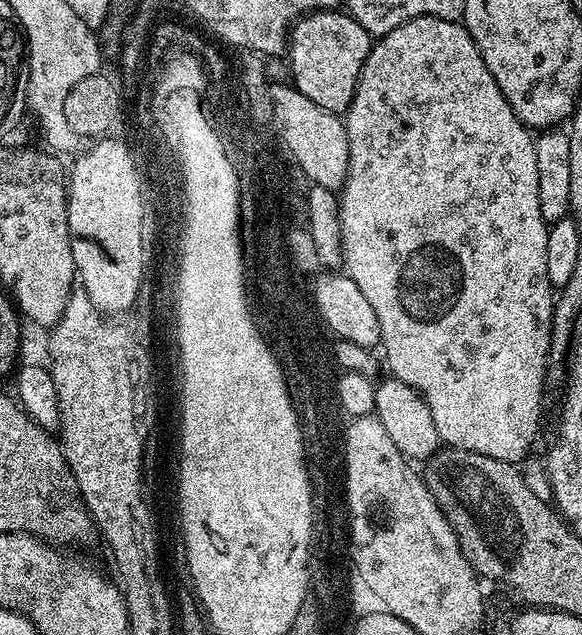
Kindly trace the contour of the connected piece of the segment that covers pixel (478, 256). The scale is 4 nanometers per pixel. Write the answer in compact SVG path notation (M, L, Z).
M418 17L401 23L401 27L393 27L385 36L378 38L372 44L369 55L363 64L363 70L359 73L359 82L355 88L355 94L351 104L347 107L345 114L347 127L347 138L349 139L349 171L347 182L343 185L338 194L339 202L339 239L341 242L341 265L348 277L361 287L361 295L369 299L369 307L377 314L377 323L381 327L382 356L385 358L385 365L389 368L390 376L401 379L401 383L409 383L425 399L429 407L429 415L433 415L433 423L437 423L437 435L444 446L461 451L473 451L477 455L489 455L489 459L501 459L501 463L518 465L532 452L531 444L539 433L539 412L543 405L543 371L549 362L551 354L551 320L555 314L556 298L553 296L553 286L549 283L549 263L545 259L545 243L547 242L547 231L549 222L541 215L541 199L537 199L537 155L535 154L535 137L532 130L524 125L523 120L515 114L513 107L501 95L501 89L493 79L489 67L485 67L485 59L477 47L477 43L469 35L469 31L459 21L450 21L440 17Z

